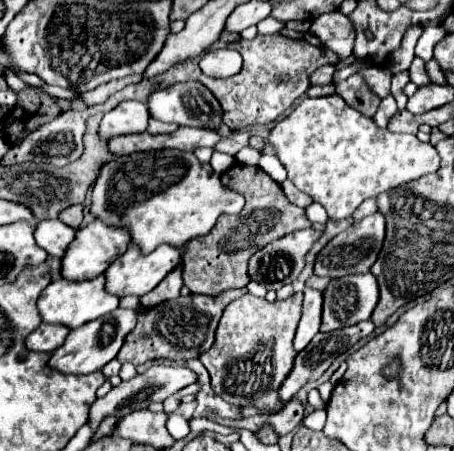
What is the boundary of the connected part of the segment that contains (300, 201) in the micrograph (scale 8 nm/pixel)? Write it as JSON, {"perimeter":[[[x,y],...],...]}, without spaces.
{"perimeter":[[[289,179],[281,185],[281,189],[283,189],[283,193],[289,197],[289,201],[293,203],[293,205],[299,205],[299,207],[307,207],[309,203],[311,203],[311,197],[309,195],[305,195],[305,193],[301,193]]]}

